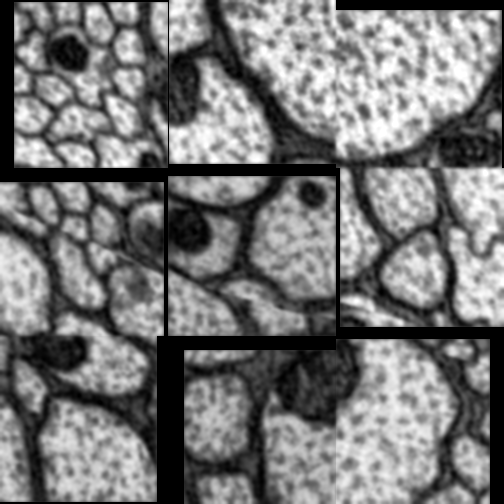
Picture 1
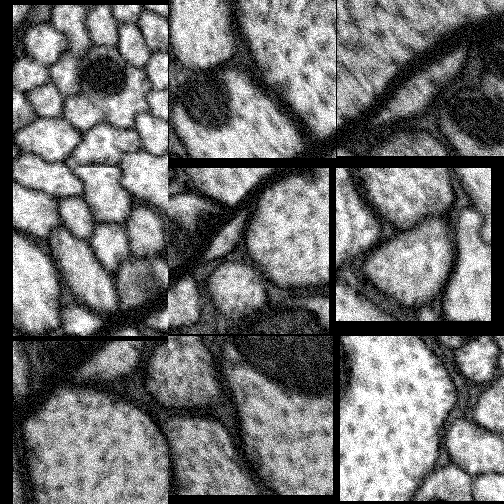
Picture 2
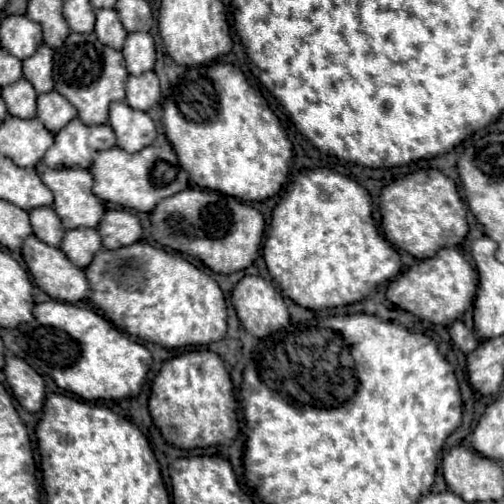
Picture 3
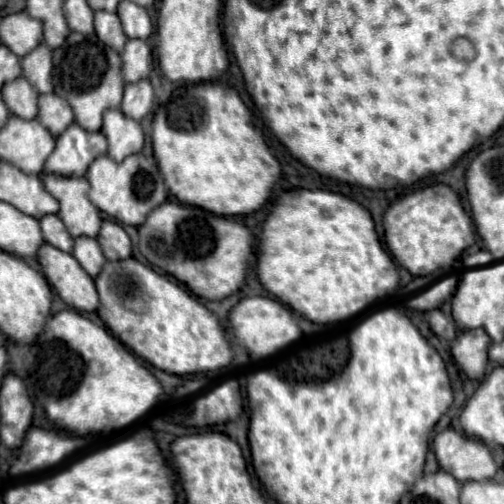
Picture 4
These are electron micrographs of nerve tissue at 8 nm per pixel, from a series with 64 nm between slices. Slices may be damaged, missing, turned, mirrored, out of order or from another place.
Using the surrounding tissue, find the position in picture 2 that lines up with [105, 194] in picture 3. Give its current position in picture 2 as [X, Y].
[131, 188]

